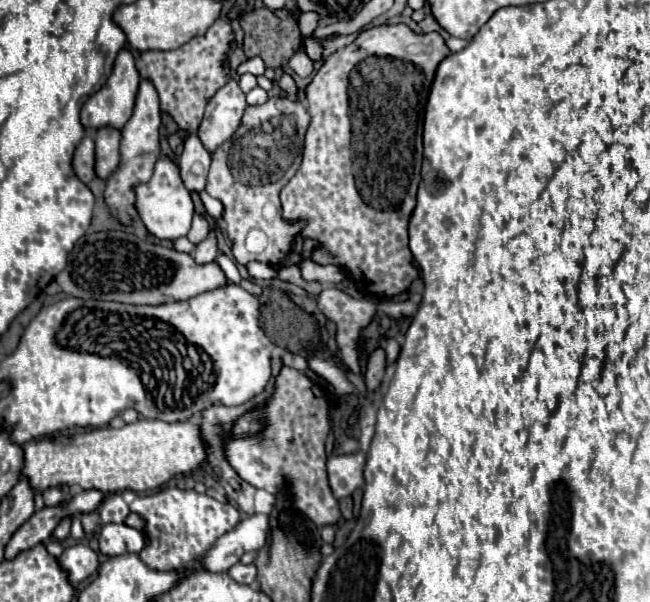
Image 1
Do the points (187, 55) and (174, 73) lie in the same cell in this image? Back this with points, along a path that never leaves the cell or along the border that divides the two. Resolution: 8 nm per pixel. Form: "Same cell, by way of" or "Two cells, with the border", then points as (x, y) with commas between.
Same cell, by way of (183, 66)

